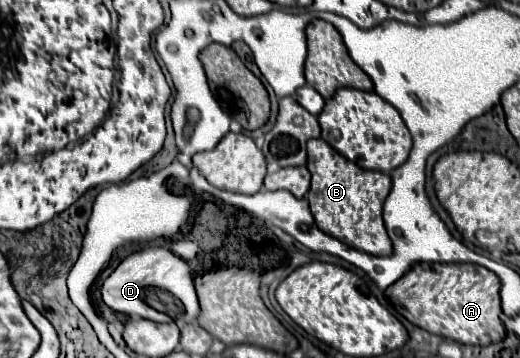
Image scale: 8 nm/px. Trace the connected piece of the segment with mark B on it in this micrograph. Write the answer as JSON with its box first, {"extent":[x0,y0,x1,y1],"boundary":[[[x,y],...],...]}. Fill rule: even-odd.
{"extent":[307,138,391,256],"boundary":[[[313,138],[307,142],[307,156],[307,168],[311,172],[311,188],[307,200],[317,228],[361,252],[389,256],[391,240],[381,218],[383,202],[391,190],[389,174],[359,168],[337,150],[333,150],[323,138]]]}

